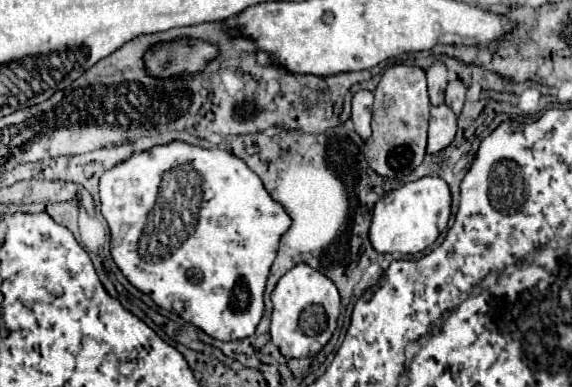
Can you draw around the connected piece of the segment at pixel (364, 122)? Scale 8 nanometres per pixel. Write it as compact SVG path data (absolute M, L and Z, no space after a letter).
M359 89L353 95L351 101L351 121L355 125L355 131L361 135L361 139L367 139L371 135L371 105L373 105L373 93L367 89Z

